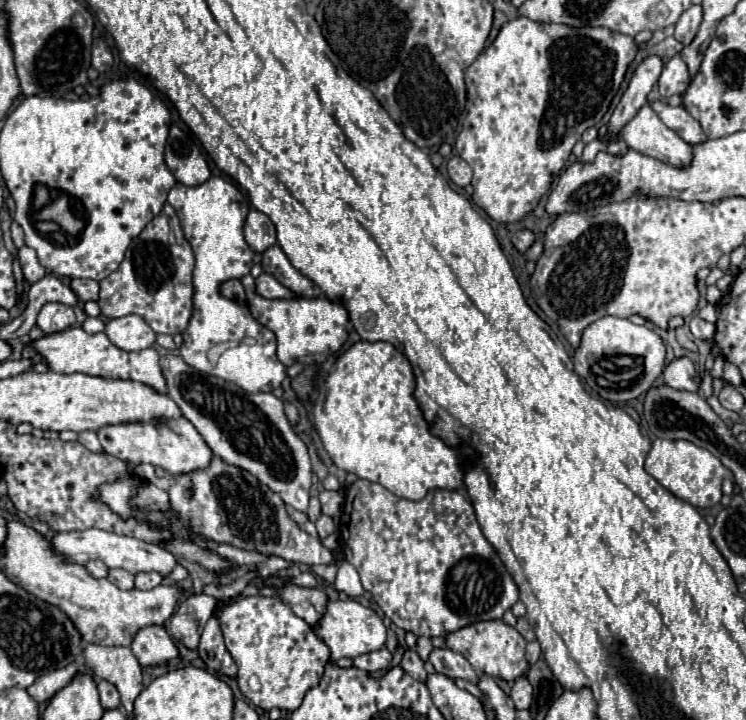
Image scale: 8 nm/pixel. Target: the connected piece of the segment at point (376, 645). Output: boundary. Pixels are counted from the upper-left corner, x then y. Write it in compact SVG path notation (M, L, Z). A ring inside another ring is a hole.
M329 600L325 614L319 618L313 630L317 638L321 638L329 646L331 660L357 658L359 654L381 650L387 640L387 628L381 622L381 618L371 608L365 608L355 600Z

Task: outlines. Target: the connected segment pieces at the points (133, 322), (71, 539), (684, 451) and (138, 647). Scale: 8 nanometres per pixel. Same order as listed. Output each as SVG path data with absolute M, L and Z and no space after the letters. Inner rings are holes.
M127 314L121 318L113 318L105 326L105 334L109 340L127 352L145 350L155 344L155 332L147 326L147 322L137 314Z
M89 528L83 532L59 532L53 540L51 540L53 548L61 554L65 554L71 562L77 564L85 564L87 560L103 560L109 568L123 568L131 574L139 574L139 572L159 572L161 576L169 576L171 570L177 566L177 558L167 552L165 548L157 546L157 544L149 544L137 538L129 538L129 536L119 536L113 532L105 532L99 528Z
M657 438L645 460L645 470L677 498L687 500L697 508L711 508L721 500L721 482L725 478L725 466L709 450L695 446L689 440L665 440Z
M163 626L141 628L131 642L131 652L135 654L141 666L157 666L169 662L179 654L175 642Z

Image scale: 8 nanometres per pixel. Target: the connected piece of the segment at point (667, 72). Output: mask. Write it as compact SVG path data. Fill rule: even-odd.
M673 56L659 76L659 92L663 98L669 98L673 94L683 94L689 86L689 70L687 64L681 60L681 56Z

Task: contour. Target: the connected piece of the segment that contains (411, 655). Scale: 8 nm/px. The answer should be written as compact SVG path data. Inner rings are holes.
M405 650L403 660L401 660L401 664L399 664L399 666L401 666L401 668L403 668L411 678L425 682L427 672L425 672L425 668L423 668L423 660L419 658L419 654L417 654L417 652L413 652L413 650Z

